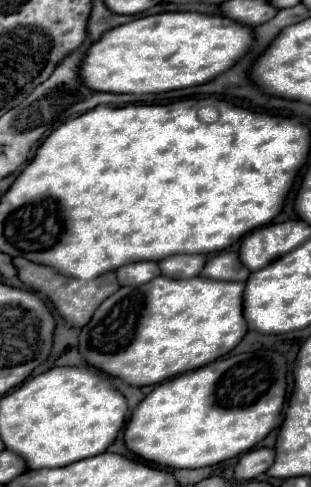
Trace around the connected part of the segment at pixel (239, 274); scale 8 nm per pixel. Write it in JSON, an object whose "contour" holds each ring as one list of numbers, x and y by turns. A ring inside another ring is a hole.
{"contour":[[222,252,222,254,212,256,206,262,202,276,212,278,212,280,240,280,240,282,244,282,244,280,248,280,250,270,240,262,238,252]]}

